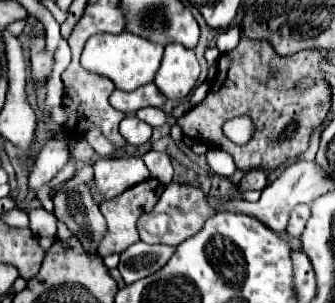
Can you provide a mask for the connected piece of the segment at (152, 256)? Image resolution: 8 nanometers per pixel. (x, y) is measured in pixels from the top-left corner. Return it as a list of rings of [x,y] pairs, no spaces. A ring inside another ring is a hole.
[[[137,242],[121,254],[119,272],[127,284],[133,284],[161,270],[167,264],[167,260],[173,256],[173,252],[175,252],[173,246],[163,246],[163,244],[151,246],[145,242]]]

